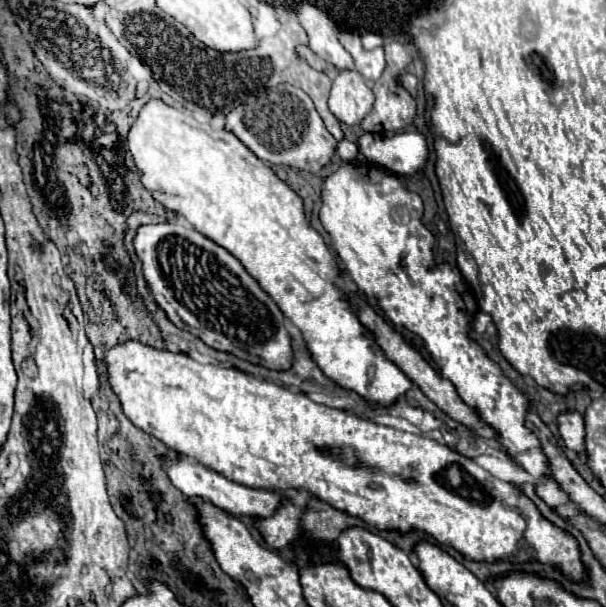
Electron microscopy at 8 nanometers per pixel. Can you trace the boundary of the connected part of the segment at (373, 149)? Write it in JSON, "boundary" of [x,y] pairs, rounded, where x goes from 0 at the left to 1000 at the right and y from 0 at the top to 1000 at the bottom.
{"boundary":[[[601,219],[591,226],[594,252],[657,288],[683,288],[700,278],[706,245],[693,219],[657,219],[647,226],[627,226]]]}

